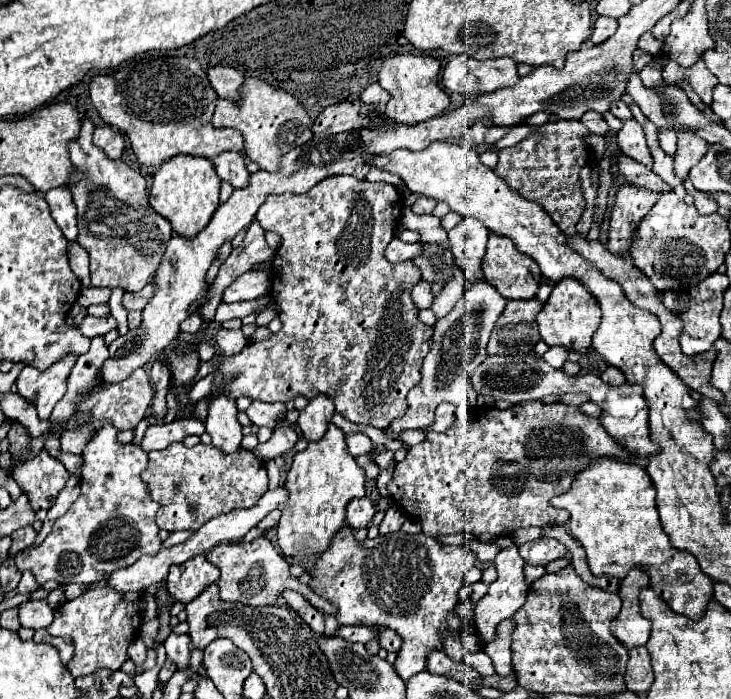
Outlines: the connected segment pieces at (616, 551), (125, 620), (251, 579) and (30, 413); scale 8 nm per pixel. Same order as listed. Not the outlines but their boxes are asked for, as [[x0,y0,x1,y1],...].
[[551,458,713,620],[47,586,141,676],[207,536,337,616],[3,392,47,436]]

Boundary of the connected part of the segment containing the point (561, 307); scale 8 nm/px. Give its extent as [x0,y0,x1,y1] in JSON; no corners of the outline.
[537,278,601,354]

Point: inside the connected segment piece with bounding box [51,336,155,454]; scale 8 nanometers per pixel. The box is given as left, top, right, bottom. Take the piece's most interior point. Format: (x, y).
(125, 404)

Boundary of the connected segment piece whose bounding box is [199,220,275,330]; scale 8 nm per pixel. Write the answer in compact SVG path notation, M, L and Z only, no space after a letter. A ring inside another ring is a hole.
M251 222L249 232L245 236L245 240L241 242L239 248L235 248L229 258L221 264L219 274L215 278L215 282L211 284L211 290L207 292L207 300L203 304L203 308L199 310L201 318L203 318L203 330L213 322L217 306L223 302L223 292L225 288L237 280L241 274L245 274L247 270L251 270L255 264L259 262L271 262L273 260L273 250L267 246L265 242L265 232L259 226L259 222Z

